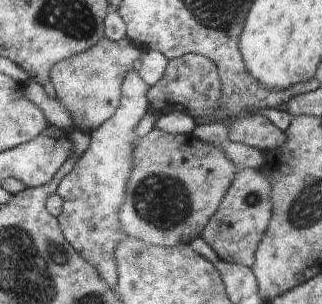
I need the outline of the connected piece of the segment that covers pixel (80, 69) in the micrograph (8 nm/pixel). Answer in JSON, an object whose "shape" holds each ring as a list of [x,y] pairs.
{"shape":[[[127,36],[119,41],[102,39],[89,51],[73,55],[53,67],[50,80],[55,87],[56,98],[69,109],[77,130],[90,134],[114,117],[121,105],[123,82],[142,52],[143,49],[135,47]]]}

